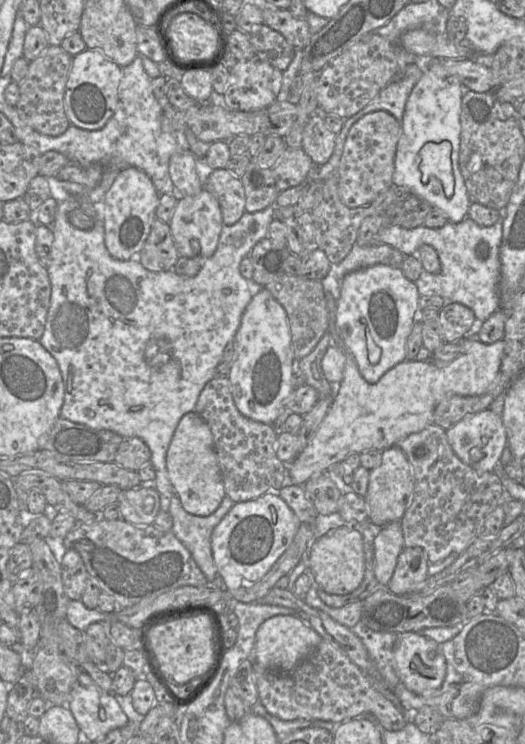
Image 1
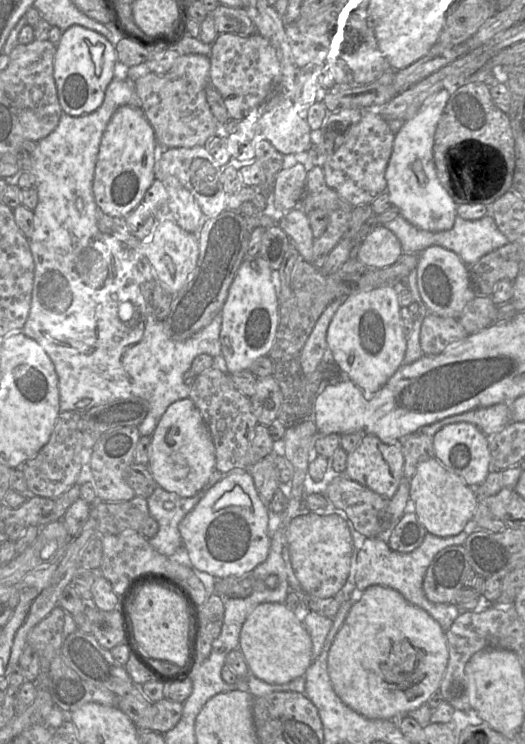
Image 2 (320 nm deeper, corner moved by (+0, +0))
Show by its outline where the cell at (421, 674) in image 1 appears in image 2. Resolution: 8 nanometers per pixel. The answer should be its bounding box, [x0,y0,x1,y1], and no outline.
[328,585,449,719]

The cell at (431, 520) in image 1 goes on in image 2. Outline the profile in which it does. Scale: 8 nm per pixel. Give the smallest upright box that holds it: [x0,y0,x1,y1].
[402,432,435,482]

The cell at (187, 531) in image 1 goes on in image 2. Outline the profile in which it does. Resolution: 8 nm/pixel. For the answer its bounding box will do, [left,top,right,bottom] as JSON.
[147,469,225,554]

